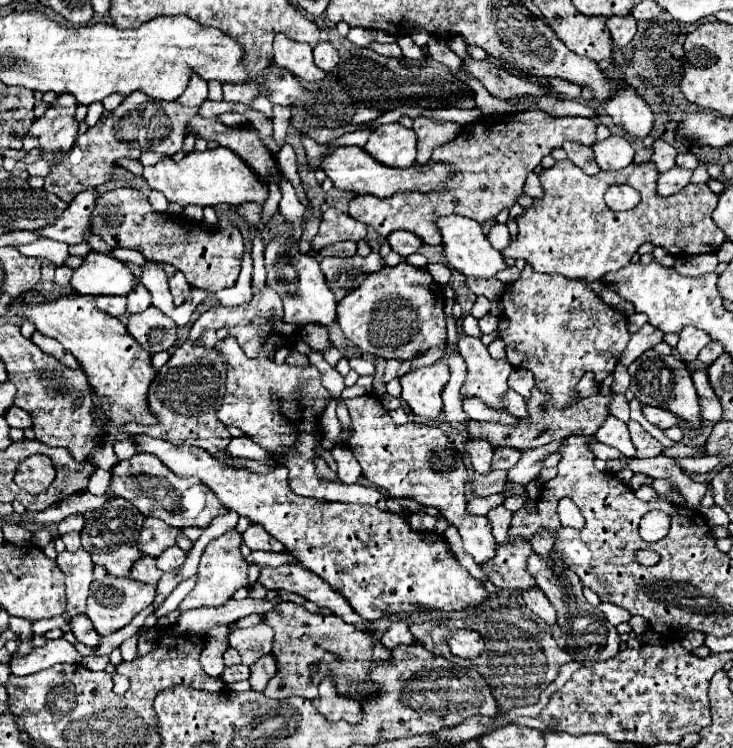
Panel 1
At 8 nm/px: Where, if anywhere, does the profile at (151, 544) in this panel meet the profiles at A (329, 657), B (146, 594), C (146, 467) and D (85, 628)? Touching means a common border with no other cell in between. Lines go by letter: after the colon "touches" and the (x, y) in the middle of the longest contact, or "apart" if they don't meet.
A: apart
B: apart
C: touches (163, 521)
D: apart

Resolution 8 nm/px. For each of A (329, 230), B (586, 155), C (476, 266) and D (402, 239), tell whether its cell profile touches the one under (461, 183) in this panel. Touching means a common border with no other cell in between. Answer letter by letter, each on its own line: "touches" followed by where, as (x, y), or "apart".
A: touches (356, 219)
B: touches (576, 142)
C: touches (451, 214)
D: touches (409, 231)

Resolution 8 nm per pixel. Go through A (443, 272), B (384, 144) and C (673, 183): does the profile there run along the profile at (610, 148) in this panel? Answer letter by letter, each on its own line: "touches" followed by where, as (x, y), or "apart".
A: apart
B: apart
C: apart

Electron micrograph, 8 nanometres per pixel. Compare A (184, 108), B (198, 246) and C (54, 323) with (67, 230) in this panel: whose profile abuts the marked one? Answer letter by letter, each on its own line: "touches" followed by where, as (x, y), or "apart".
A: touches (82, 191)
B: touches (92, 227)
C: apart

